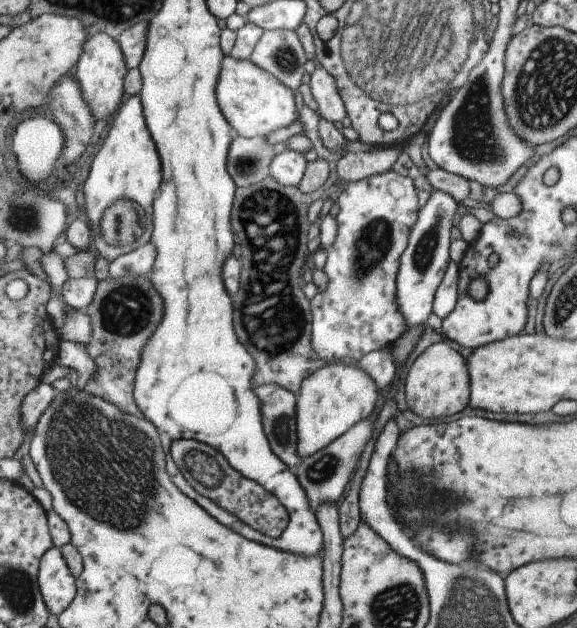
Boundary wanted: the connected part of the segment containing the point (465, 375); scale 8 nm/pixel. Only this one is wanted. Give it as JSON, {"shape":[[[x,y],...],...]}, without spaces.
{"shape":[[[450,342],[432,345],[412,361],[405,381],[408,409],[422,418],[444,418],[462,412],[471,401],[471,374],[467,360]]]}

